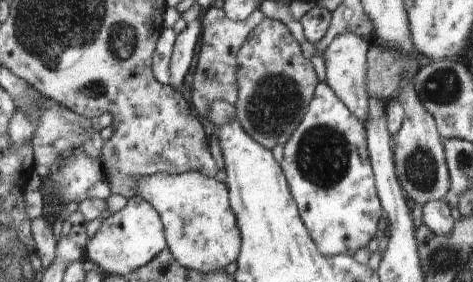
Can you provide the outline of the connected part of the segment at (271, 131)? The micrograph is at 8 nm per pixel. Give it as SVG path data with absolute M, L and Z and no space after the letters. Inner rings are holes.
M263 18L236 55L236 119L257 143L270 150L292 137L319 85L311 61L301 53L302 47L297 45L293 36L281 20Z

